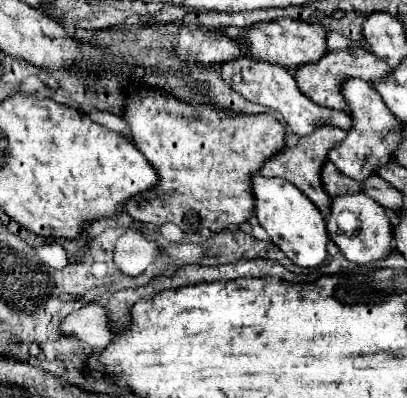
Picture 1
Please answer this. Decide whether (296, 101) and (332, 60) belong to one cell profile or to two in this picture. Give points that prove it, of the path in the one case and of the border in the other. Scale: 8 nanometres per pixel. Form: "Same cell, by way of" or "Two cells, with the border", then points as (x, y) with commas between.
Two cells, with the border (294, 77), (300, 92), (308, 96), (316, 104), (349, 113)

